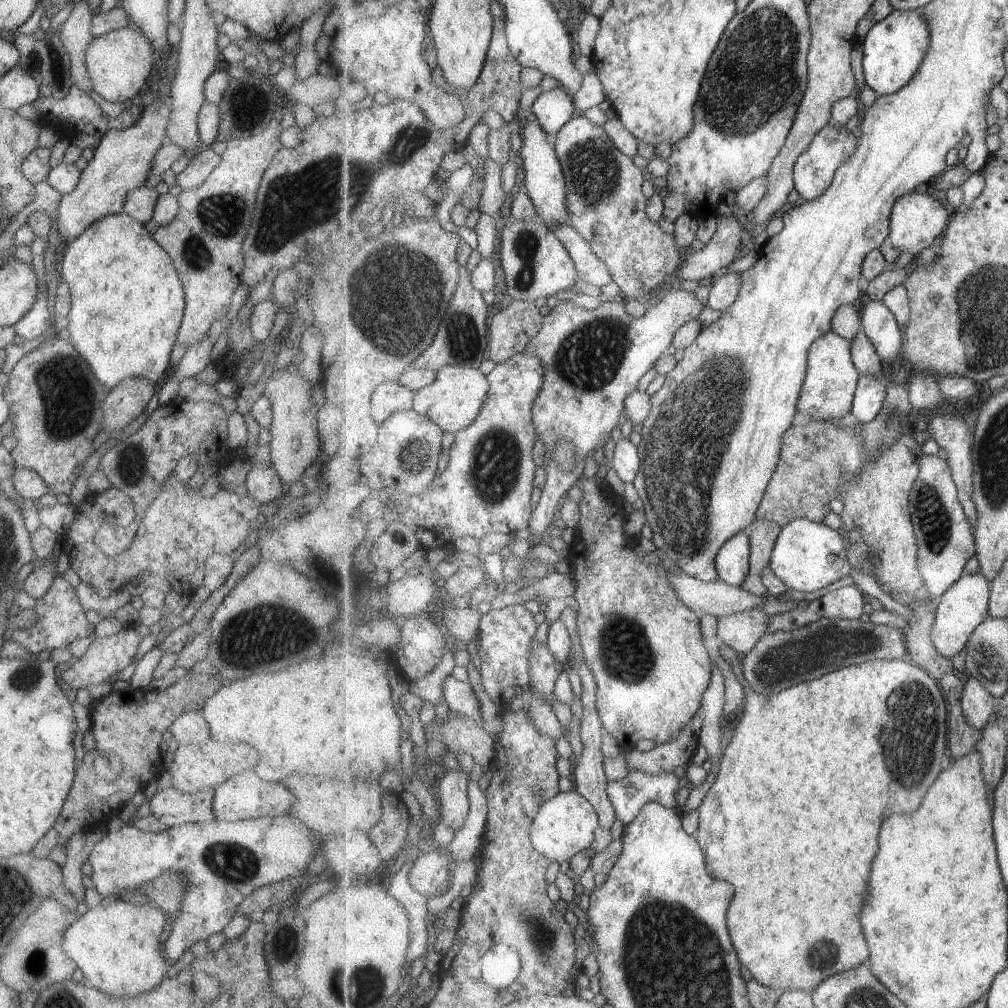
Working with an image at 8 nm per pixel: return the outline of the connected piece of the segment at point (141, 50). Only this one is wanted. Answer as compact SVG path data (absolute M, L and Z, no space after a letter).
M132 25L114 29L99 37L93 37L86 49L85 63L93 90L110 102L130 104L136 94L152 85L155 68L155 52L150 39Z

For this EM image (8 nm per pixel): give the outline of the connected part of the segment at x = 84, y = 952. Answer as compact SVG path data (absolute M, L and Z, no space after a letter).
M108 897L99 904L98 907L88 909L87 912L79 916L63 934L63 949L64 952L77 964L77 968L80 968L83 972L84 983L98 990L102 990L106 994L114 994L114 996L138 996L140 992L148 992L152 988L156 988L162 980L164 980L164 970L166 970L166 962L164 962L164 954L160 951L162 944L160 943L160 934L164 932L164 926L166 926L167 920L164 918L164 912L160 908L154 908L151 905L139 905L125 902L122 899Z

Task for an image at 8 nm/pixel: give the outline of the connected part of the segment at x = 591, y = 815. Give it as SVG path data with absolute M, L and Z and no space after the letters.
M578 789L561 792L549 800L533 824L533 841L536 848L558 863L572 860L582 850L592 849L597 830L601 827L601 816L597 808Z

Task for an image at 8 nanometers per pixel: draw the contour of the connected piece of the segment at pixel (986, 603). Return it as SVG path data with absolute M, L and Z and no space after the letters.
M984 573L965 574L944 596L937 612L933 639L945 657L952 657L968 648L973 634L991 615L992 581Z

